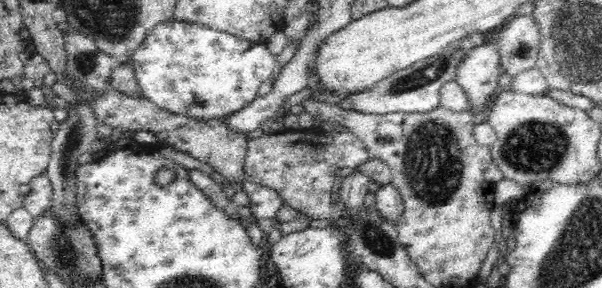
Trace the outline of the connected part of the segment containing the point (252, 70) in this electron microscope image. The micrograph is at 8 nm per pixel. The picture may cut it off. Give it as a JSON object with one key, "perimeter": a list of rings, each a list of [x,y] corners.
{"perimeter":[[[175,17],[152,28],[130,58],[141,98],[171,114],[214,123],[225,121],[225,118],[241,112],[256,100],[259,86],[270,78],[275,62],[275,56],[267,49],[266,43],[251,42],[201,23],[185,22]]]}

